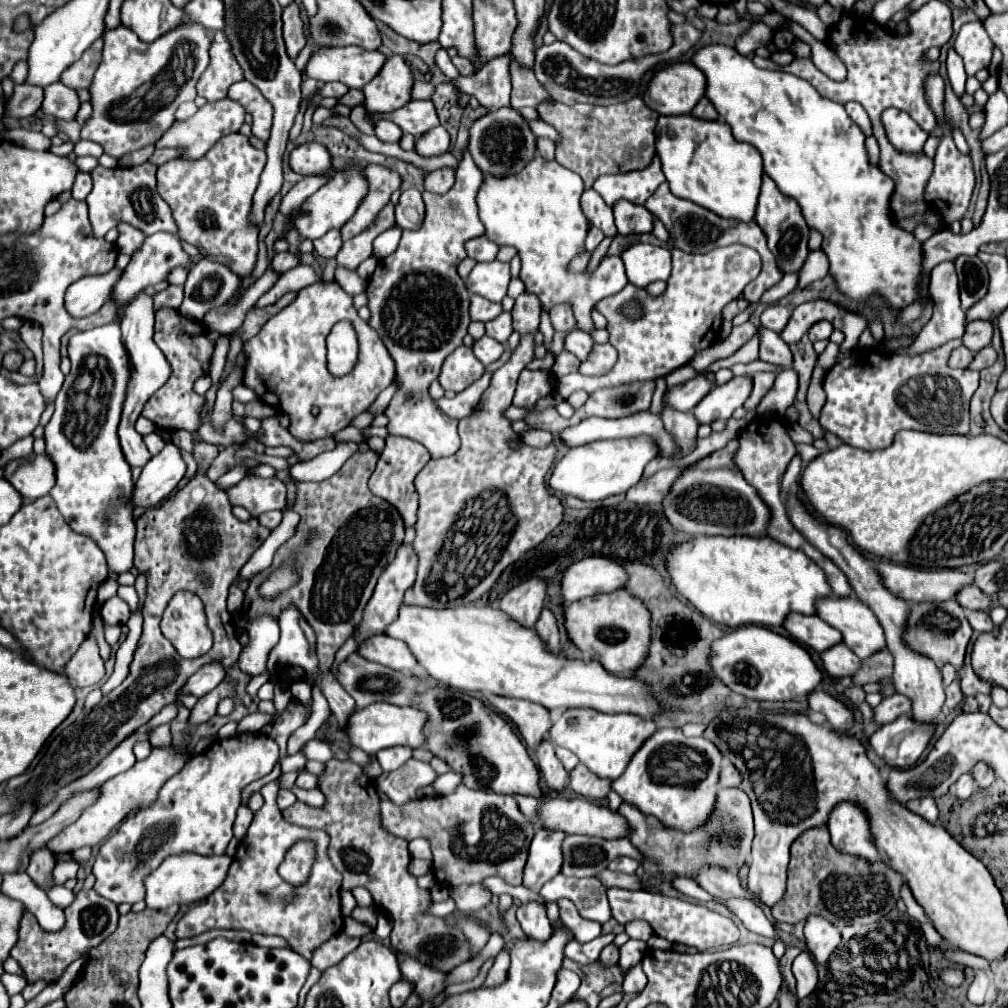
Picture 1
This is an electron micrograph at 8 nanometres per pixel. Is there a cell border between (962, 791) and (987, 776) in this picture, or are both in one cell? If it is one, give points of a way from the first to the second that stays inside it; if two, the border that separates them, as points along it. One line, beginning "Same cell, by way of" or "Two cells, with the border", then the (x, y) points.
Two cells, with the border (971, 774), (972, 780), (976, 781), (976, 786), (978, 786), (978, 790)

